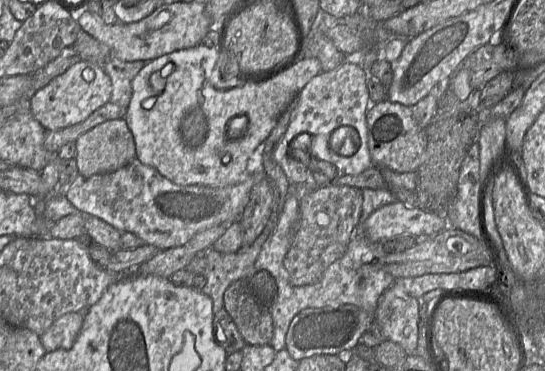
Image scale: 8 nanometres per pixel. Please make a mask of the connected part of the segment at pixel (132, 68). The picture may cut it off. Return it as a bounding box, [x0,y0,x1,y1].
[104,58,149,108]

